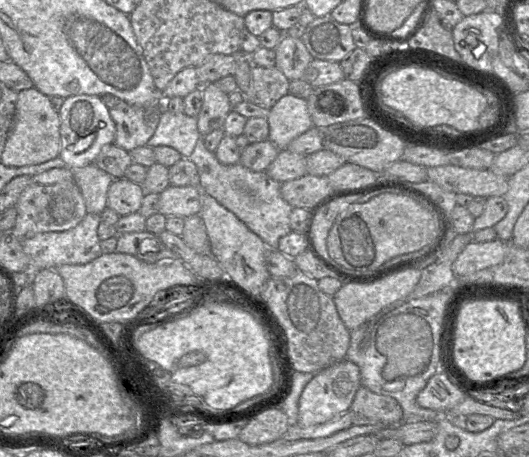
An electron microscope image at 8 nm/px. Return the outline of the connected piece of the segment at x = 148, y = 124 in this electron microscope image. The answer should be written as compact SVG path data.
M113 95L99 97L115 123L113 143L126 151L146 145L158 126L162 106L132 105Z

